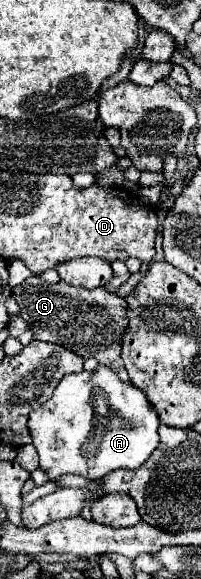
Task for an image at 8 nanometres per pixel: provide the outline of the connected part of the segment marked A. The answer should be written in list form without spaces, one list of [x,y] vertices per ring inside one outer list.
[[[99,365],[95,371],[65,375],[61,383],[55,387],[53,397],[29,415],[29,433],[39,453],[39,465],[51,481],[67,473],[83,475],[85,479],[101,479],[115,469],[141,467],[141,463],[145,463],[149,455],[157,449],[157,429],[159,415],[147,401],[145,393],[133,387],[131,383],[123,383],[119,375],[107,365]]]

